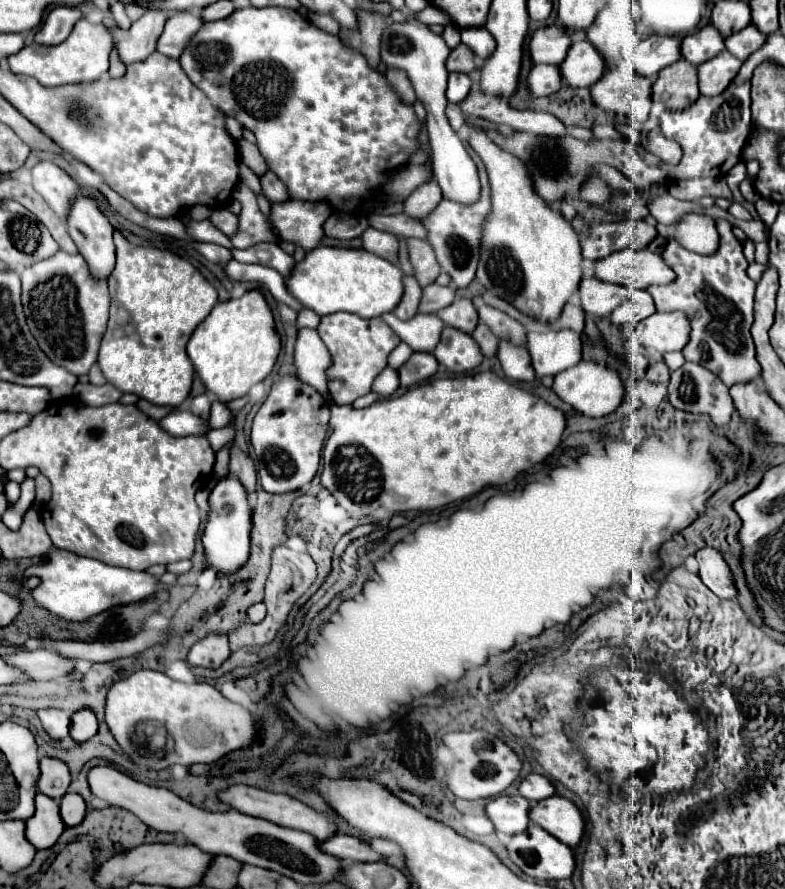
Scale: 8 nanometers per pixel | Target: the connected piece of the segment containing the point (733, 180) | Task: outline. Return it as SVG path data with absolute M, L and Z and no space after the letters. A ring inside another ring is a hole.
M740 161L728 172L728 175L726 175L725 179L734 195L735 202L740 203L742 206L746 207L746 209L750 211L754 221L760 221L760 217L754 209L754 204L744 200L738 189L738 185L746 178L746 175L746 163L744 161Z

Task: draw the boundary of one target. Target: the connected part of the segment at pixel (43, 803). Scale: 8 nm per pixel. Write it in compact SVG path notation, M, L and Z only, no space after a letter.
M38 793L36 795L36 813L26 819L26 837L34 843L36 849L52 847L64 831L60 817L60 805L56 799Z

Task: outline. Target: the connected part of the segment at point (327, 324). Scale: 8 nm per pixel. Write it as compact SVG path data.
M332 313L322 317L318 333L332 355L332 365L326 369L326 379L330 397L336 405L352 405L358 397L366 395L372 387L372 381L386 367L390 351L400 343L394 331L390 331L390 327L386 327L380 317L362 319L350 313Z

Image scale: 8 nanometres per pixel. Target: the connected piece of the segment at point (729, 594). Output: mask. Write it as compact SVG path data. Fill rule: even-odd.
M704 547L696 555L696 561L700 565L698 577L702 583L720 599L736 599L736 589L732 583L732 575L728 565L724 563L722 555L716 549Z

